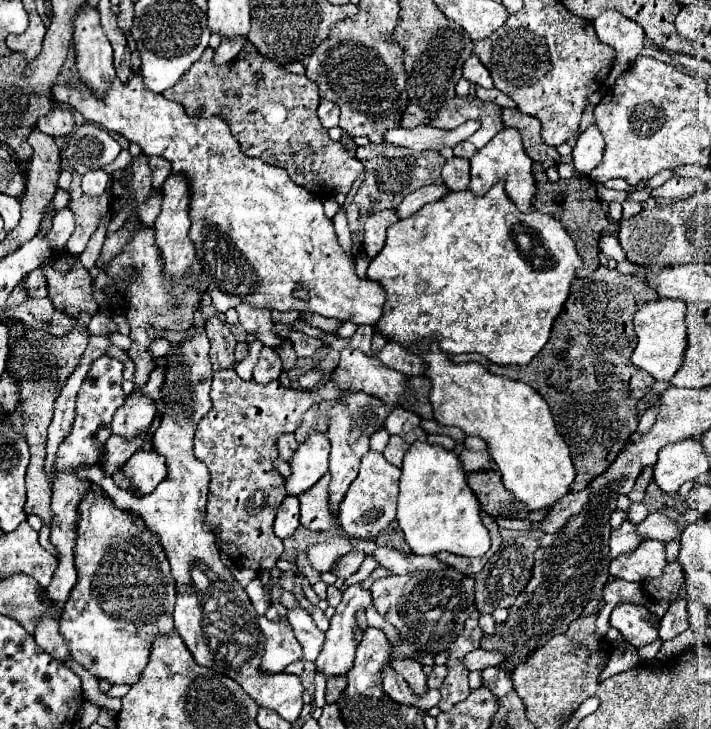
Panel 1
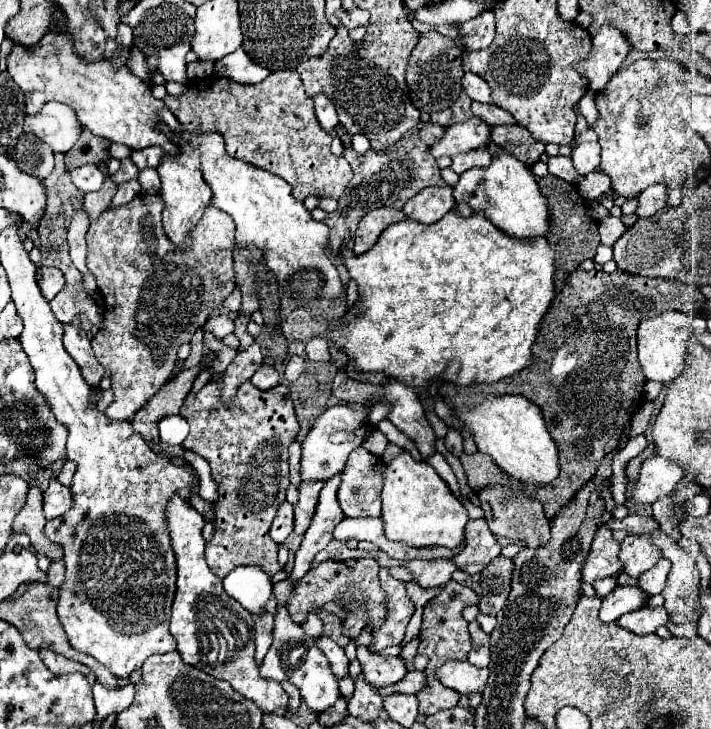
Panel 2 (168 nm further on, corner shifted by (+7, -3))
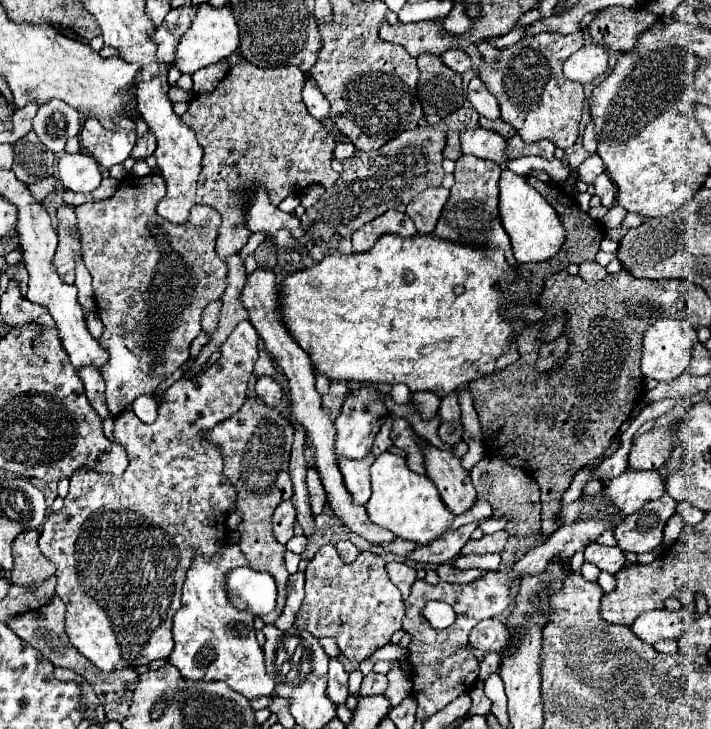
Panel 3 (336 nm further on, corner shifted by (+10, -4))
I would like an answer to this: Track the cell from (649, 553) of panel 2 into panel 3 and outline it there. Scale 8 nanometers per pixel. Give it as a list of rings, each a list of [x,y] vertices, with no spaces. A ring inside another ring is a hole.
[[[666,492],[658,500],[648,500],[638,512],[626,516],[614,528],[618,548],[634,554],[654,550],[662,544],[662,530],[674,512],[676,500]]]

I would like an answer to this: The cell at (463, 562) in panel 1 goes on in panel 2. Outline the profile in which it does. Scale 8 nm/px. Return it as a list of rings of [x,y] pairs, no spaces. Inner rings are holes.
[[[469,519],[467,523],[467,545],[451,561],[467,573],[477,573],[487,567],[489,561],[499,557],[499,543],[489,531],[485,519]]]

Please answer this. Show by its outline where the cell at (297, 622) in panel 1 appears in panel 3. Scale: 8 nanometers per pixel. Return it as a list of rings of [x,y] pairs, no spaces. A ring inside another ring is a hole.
[[[332,658],[330,660],[330,670],[328,670],[328,688],[326,688],[330,700],[336,706],[346,704],[348,698],[348,674],[344,670],[344,666],[340,664],[340,660]]]

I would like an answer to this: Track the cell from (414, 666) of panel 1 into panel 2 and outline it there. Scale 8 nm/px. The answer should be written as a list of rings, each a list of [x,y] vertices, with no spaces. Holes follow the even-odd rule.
[[[357,647],[357,659],[365,671],[365,679],[375,687],[387,687],[399,683],[405,675],[405,663],[401,657],[383,657],[367,653],[367,647]]]

